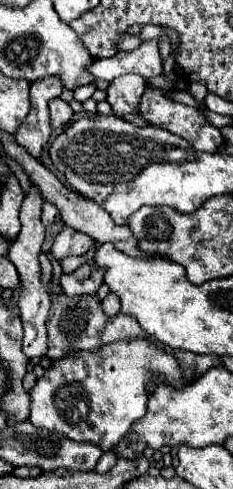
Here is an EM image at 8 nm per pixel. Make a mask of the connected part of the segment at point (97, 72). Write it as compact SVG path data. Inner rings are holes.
M144 41L134 51L118 51L110 59L94 59L86 69L94 75L94 79L104 79L104 81L114 81L116 77L122 77L128 73L142 75L144 79L158 77L162 73L158 43Z

